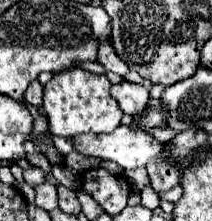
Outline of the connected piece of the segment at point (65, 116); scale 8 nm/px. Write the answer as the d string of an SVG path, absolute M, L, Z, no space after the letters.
M80 67L52 75L44 85L44 109L50 119L50 133L74 137L78 133L112 133L122 119L122 109L110 95L112 83L106 75L94 75Z

